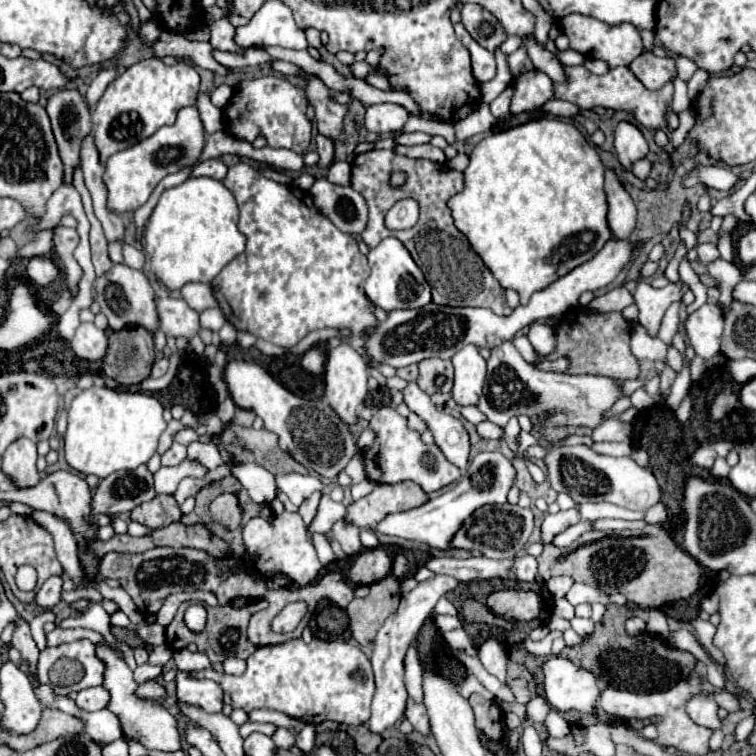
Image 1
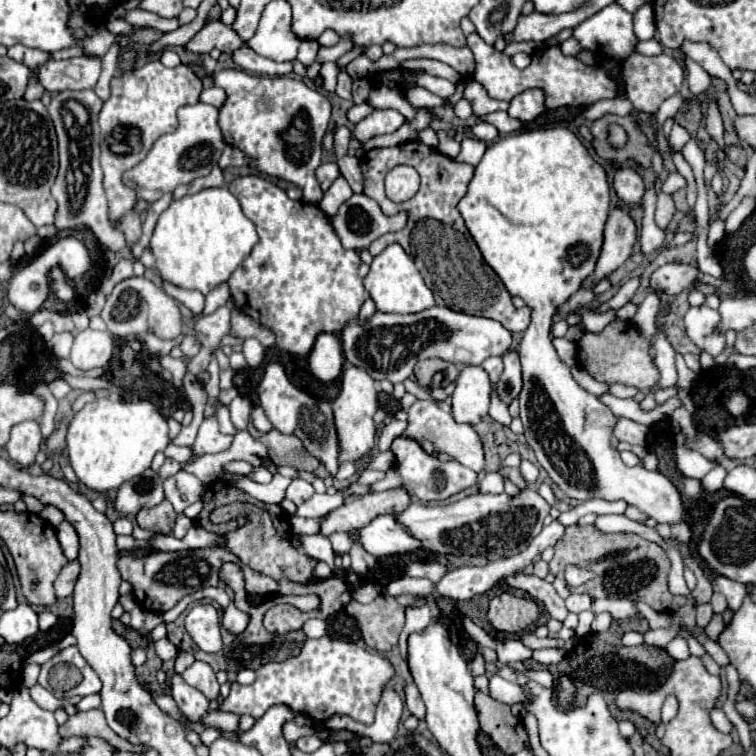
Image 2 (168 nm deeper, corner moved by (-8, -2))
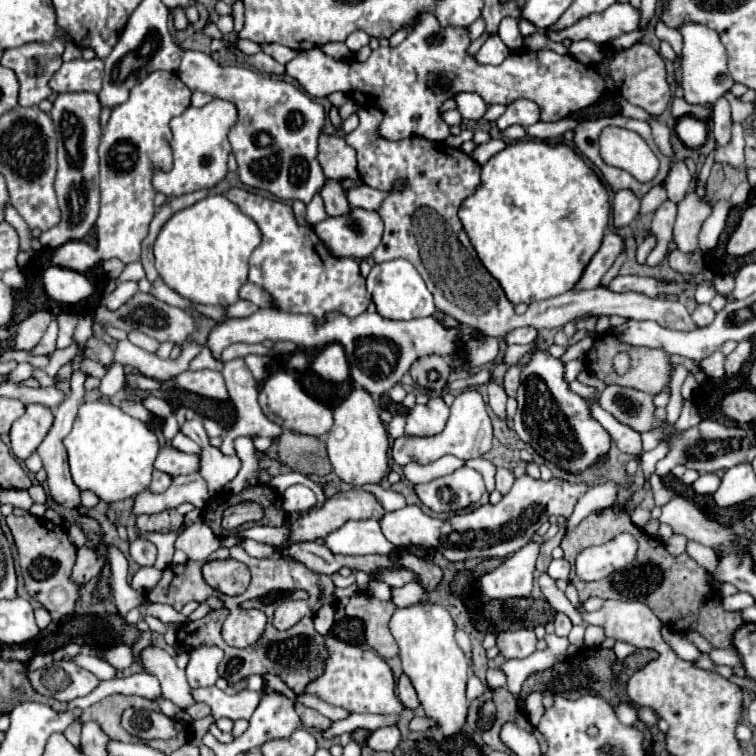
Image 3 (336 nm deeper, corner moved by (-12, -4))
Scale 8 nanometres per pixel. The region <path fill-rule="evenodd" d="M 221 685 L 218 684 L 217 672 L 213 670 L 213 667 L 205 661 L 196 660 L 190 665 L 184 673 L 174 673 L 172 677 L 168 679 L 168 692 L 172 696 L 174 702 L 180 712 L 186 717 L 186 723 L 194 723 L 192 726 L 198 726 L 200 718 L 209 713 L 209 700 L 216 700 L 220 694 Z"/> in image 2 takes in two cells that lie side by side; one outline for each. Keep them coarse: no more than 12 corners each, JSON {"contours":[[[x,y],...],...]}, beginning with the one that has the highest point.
{"contours":[[[194,661],[182,673],[188,685],[206,699],[220,694],[217,672]],[[182,675],[168,679],[168,692],[186,723],[198,726],[209,699]]]}

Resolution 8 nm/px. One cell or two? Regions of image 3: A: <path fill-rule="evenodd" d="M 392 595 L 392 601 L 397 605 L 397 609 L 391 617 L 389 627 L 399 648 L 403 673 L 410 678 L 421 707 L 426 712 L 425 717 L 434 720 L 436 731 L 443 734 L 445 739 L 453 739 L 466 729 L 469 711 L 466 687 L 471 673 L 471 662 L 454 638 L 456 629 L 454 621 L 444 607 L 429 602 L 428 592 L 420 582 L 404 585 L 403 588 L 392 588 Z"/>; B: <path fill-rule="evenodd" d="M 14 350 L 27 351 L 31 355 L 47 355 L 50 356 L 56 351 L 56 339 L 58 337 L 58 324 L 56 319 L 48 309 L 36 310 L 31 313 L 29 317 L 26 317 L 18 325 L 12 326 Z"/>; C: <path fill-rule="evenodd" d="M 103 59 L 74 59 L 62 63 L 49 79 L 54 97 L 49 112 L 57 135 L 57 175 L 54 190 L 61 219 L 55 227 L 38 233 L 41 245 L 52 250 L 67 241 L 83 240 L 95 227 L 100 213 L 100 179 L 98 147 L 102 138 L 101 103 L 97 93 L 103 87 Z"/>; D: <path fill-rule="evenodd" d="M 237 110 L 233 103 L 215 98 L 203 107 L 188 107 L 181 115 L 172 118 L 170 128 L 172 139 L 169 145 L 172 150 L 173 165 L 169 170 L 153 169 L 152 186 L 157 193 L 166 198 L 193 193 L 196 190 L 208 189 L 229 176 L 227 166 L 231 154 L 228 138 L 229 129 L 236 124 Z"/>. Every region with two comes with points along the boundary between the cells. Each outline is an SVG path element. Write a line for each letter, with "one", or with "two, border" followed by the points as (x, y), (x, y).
A: two, border (429, 602), (413, 605), (397, 608)
B: two, border (54, 318), (36, 344), (28, 351)
C: two, border (96, 94), (90, 91), (69, 91), (54, 95)
D: one

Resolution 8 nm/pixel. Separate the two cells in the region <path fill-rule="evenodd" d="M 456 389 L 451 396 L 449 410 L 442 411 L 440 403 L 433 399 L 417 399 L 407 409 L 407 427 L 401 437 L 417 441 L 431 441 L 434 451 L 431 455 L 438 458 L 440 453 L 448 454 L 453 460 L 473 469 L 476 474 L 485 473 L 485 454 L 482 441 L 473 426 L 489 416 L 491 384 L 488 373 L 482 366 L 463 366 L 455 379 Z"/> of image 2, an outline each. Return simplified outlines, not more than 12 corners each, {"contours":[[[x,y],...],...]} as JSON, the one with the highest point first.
{"contours":[[[463,366],[449,410],[471,426],[489,416],[491,384],[482,366]],[[433,399],[407,409],[401,437],[485,473],[482,441]]]}

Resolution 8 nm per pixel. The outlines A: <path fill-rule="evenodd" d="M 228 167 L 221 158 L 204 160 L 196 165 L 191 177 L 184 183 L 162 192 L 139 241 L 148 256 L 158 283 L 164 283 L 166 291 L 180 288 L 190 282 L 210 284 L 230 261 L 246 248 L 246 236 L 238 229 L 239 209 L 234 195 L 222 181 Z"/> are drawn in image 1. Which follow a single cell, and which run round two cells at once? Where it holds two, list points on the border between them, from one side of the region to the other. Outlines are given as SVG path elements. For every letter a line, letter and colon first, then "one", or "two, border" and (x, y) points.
A: two, border (191, 176), (211, 176), (221, 181)

